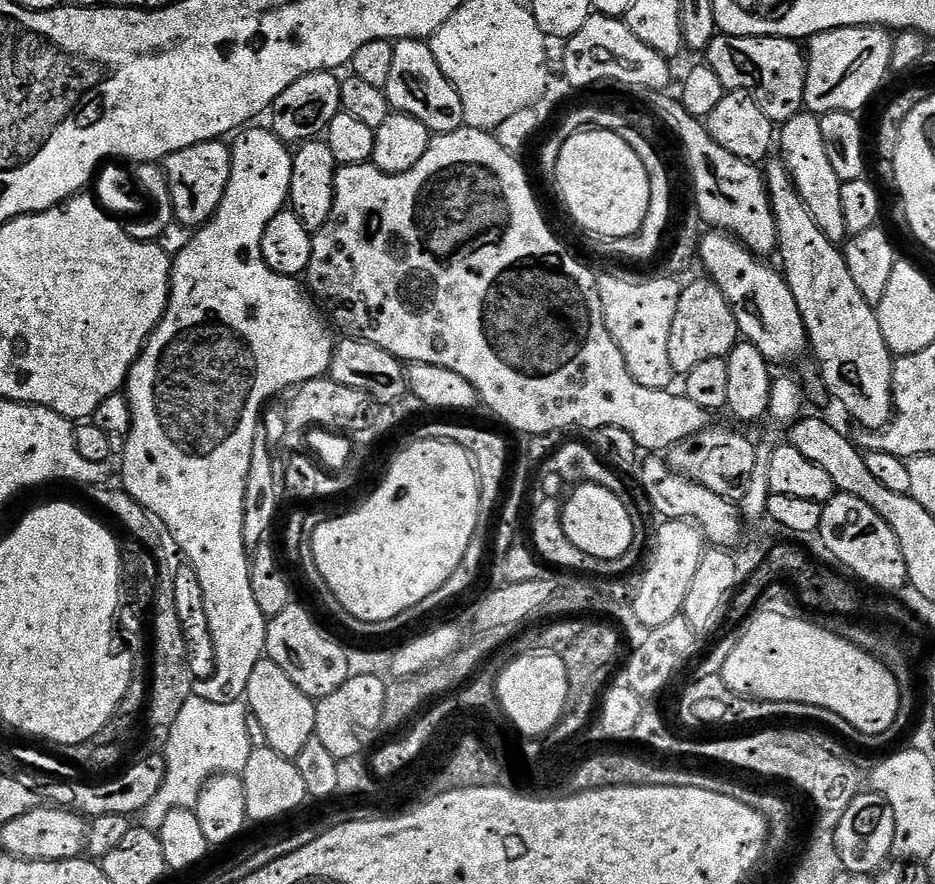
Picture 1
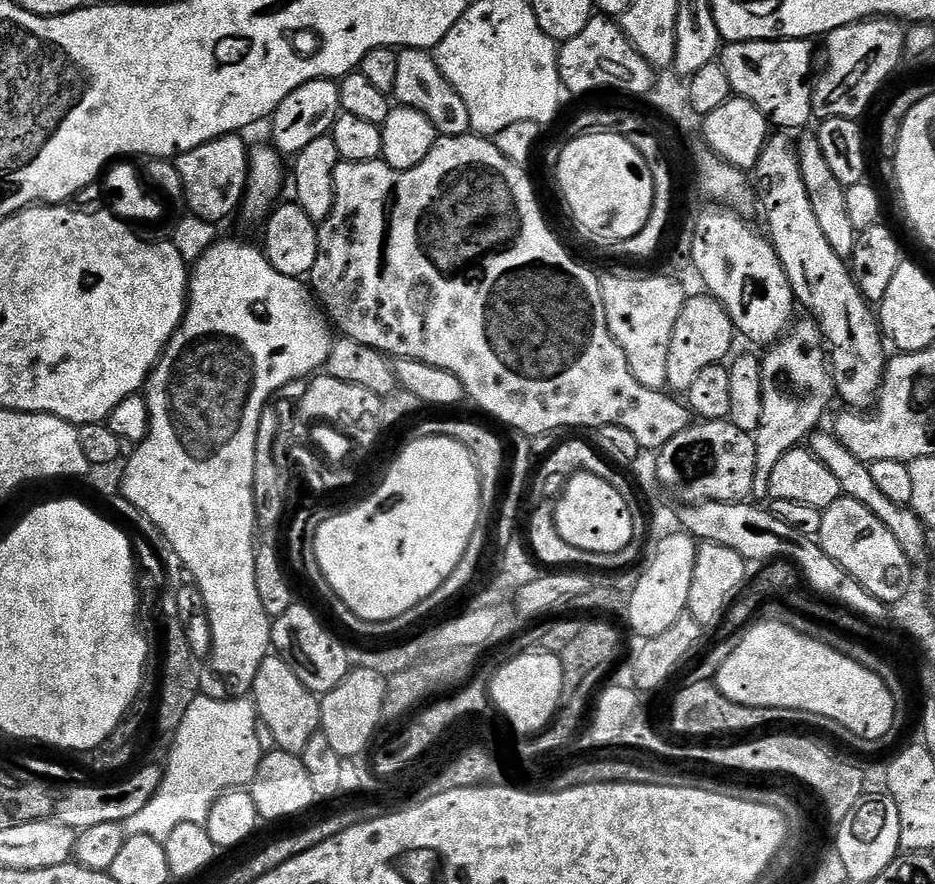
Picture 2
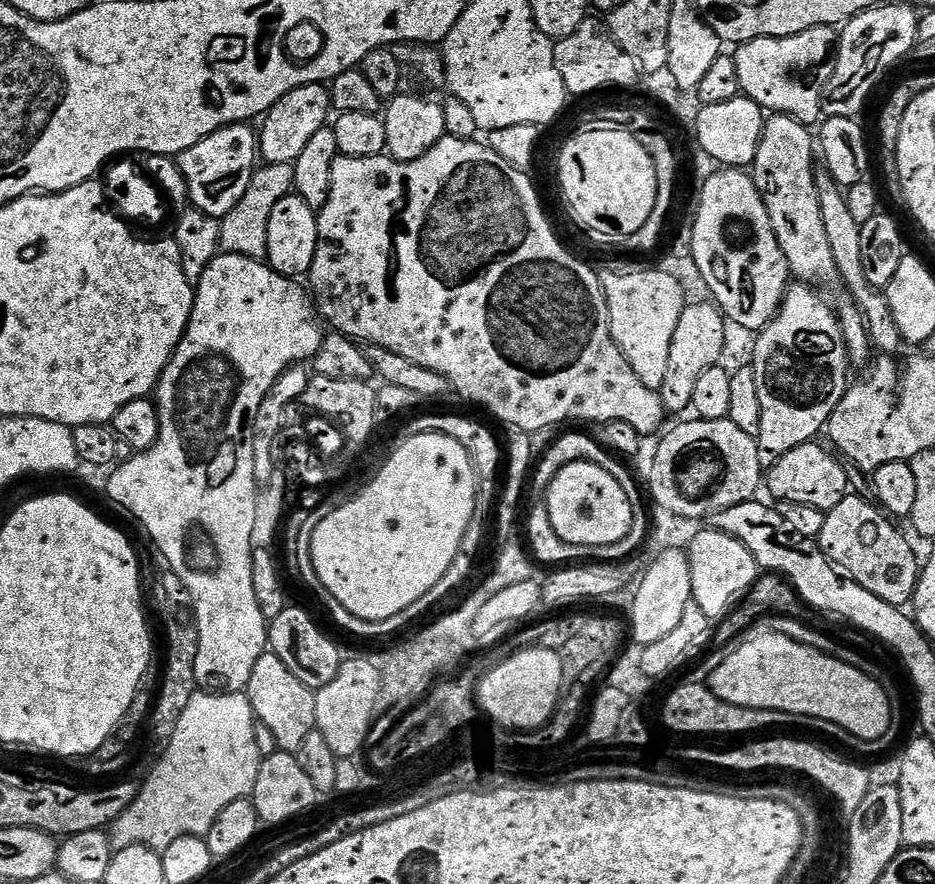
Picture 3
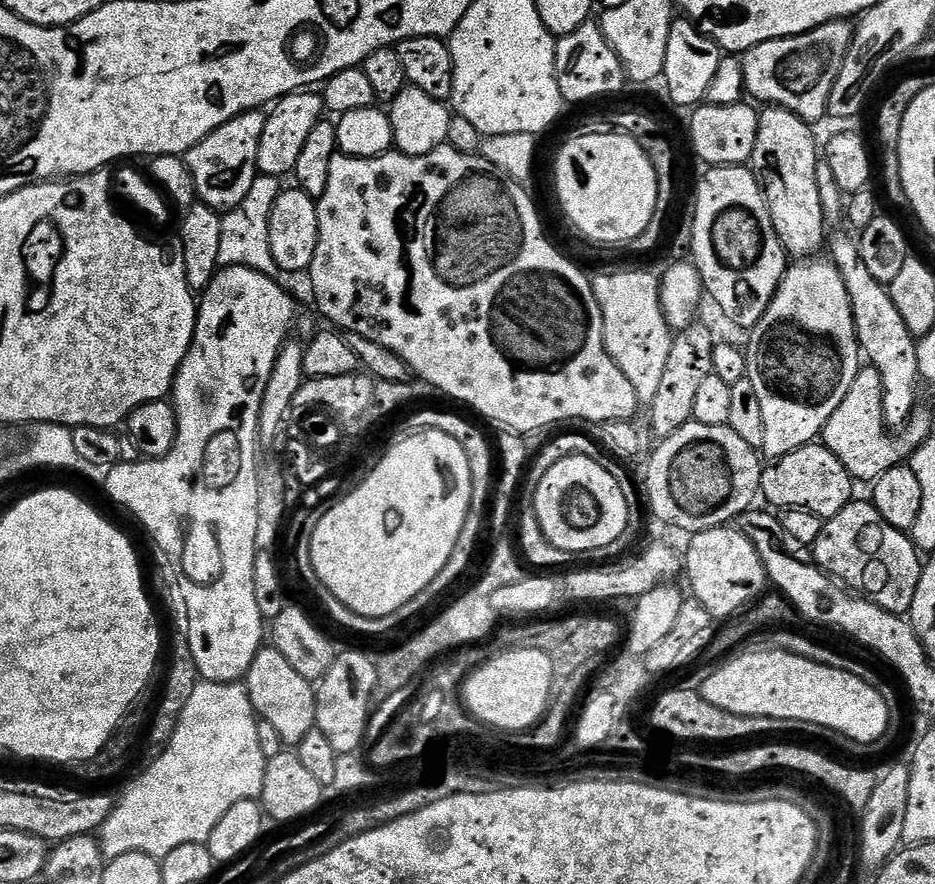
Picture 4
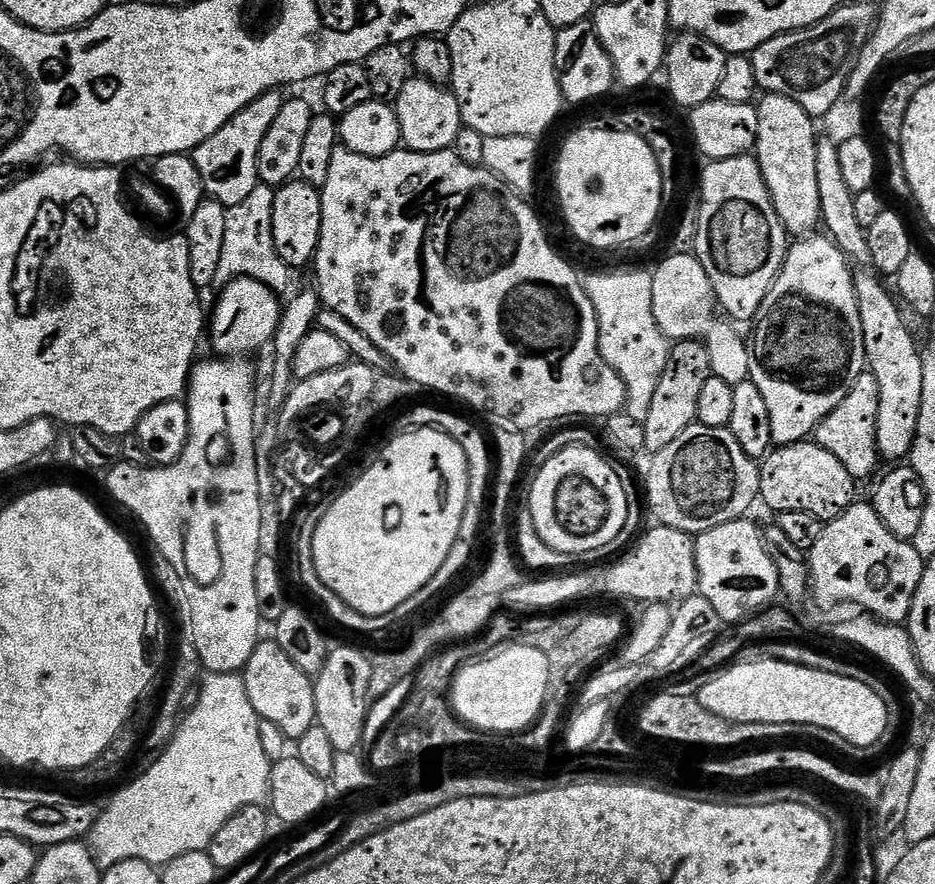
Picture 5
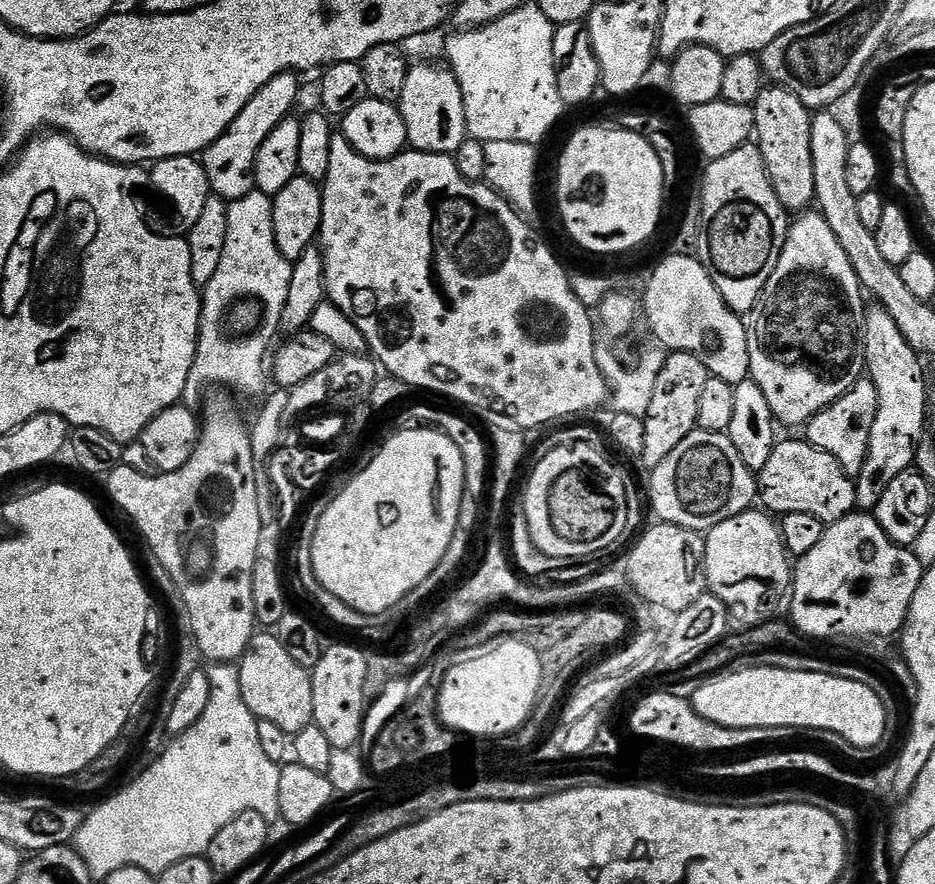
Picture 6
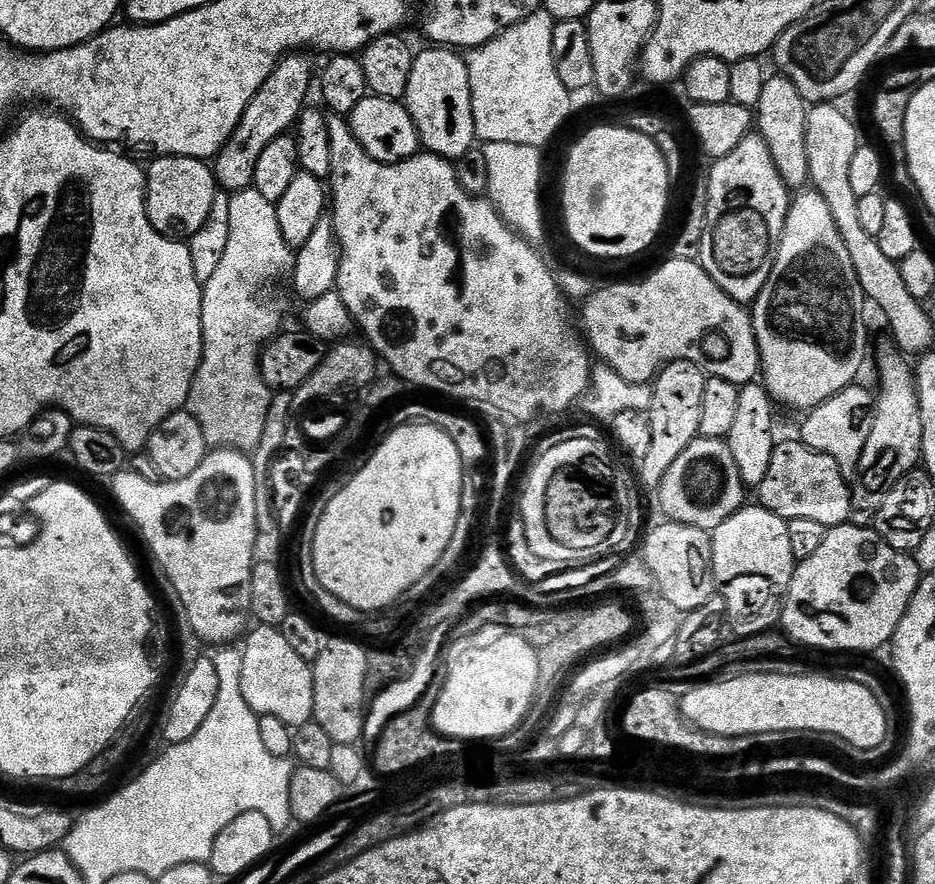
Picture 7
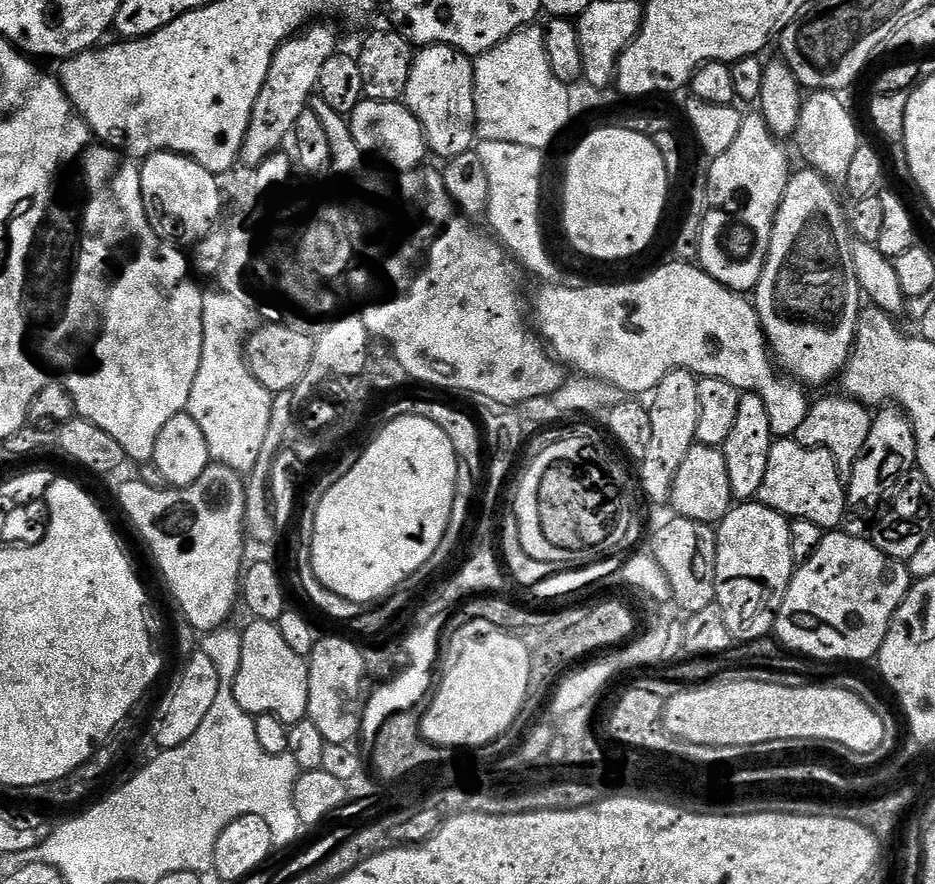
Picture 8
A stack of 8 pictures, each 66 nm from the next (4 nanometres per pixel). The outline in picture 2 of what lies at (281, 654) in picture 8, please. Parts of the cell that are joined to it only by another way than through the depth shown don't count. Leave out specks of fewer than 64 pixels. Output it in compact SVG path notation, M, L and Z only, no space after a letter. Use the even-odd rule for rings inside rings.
M269 654L264 657L256 671L250 699L256 705L259 723L272 736L273 745L279 751L299 754L304 751L306 742L310 742L310 738L318 732L320 701L317 693L302 686L294 670L290 670L280 656Z

